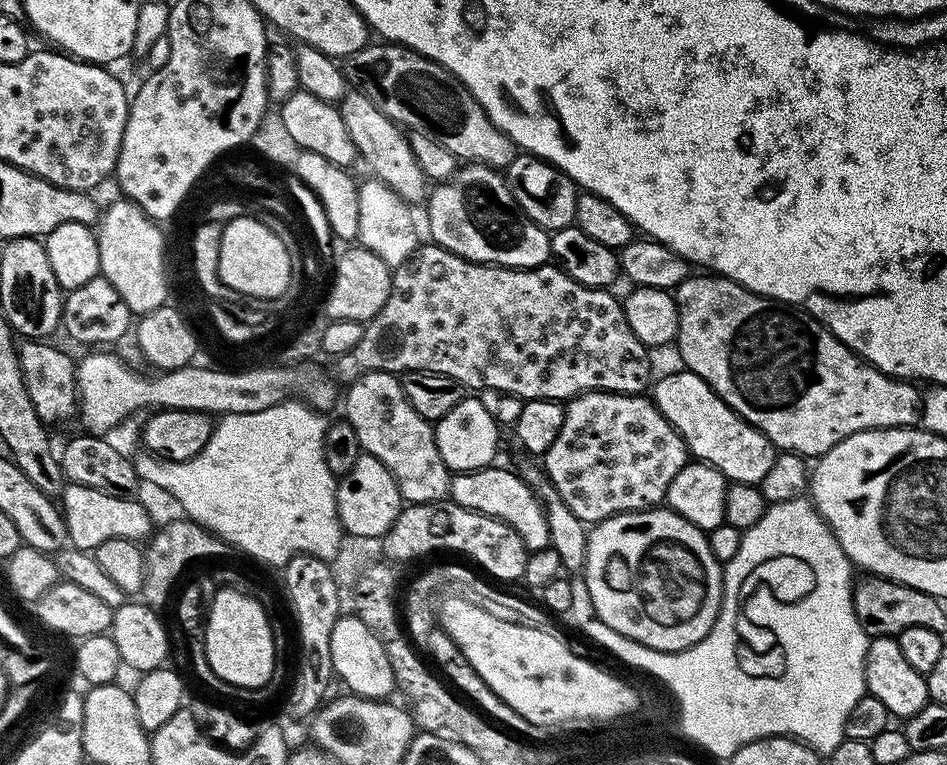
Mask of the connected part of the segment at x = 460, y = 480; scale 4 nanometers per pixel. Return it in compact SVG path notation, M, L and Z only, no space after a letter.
M489 466L473 472L457 472L452 477L452 485L448 488L451 503L462 506L466 510L474 510L486 514L490 518L510 525L522 538L524 547L529 553L549 547L550 526L548 515L540 499L526 486L526 482L515 471L508 468Z

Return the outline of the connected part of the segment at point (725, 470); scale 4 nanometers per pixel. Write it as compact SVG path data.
M687 370L679 371L662 377L657 382L656 389L655 384L651 389L651 399L655 400L660 413L670 422L670 426L674 426L674 430L678 430L689 453L699 463L714 466L729 482L759 485L760 480L766 478L766 470L770 470L770 466L776 460L777 449L773 448L772 443L752 424L747 424L729 404L722 402L715 390L706 382L702 382L702 378L698 378L698 374Z

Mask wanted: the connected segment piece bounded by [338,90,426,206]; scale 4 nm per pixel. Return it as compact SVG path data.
M355 90L349 91L344 99L339 101L338 107L342 114L342 122L346 122L346 130L350 130L350 138L354 142L361 161L368 163L368 168L375 179L382 181L390 190L394 190L409 206L416 206L425 199L426 179L423 170L411 153L408 137L400 125L395 124L366 94Z

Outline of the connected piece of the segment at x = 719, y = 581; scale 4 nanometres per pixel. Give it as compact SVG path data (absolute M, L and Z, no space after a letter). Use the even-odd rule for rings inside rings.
M667 506L647 508L644 512L623 512L595 525L588 534L582 578L590 590L596 616L602 618L610 630L618 630L618 634L659 652L681 652L706 638L724 597L724 574L710 551L708 533L694 526L694 522L686 522L686 518Z

